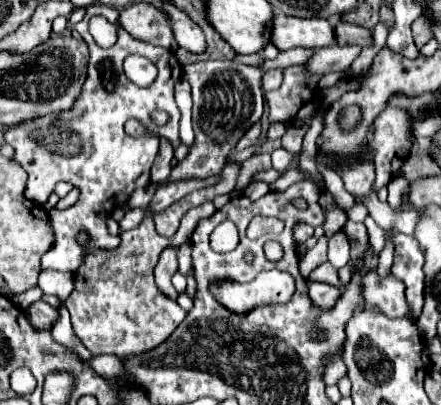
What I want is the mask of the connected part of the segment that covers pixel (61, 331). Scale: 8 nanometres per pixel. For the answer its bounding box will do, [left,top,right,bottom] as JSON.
[51,304,93,361]

